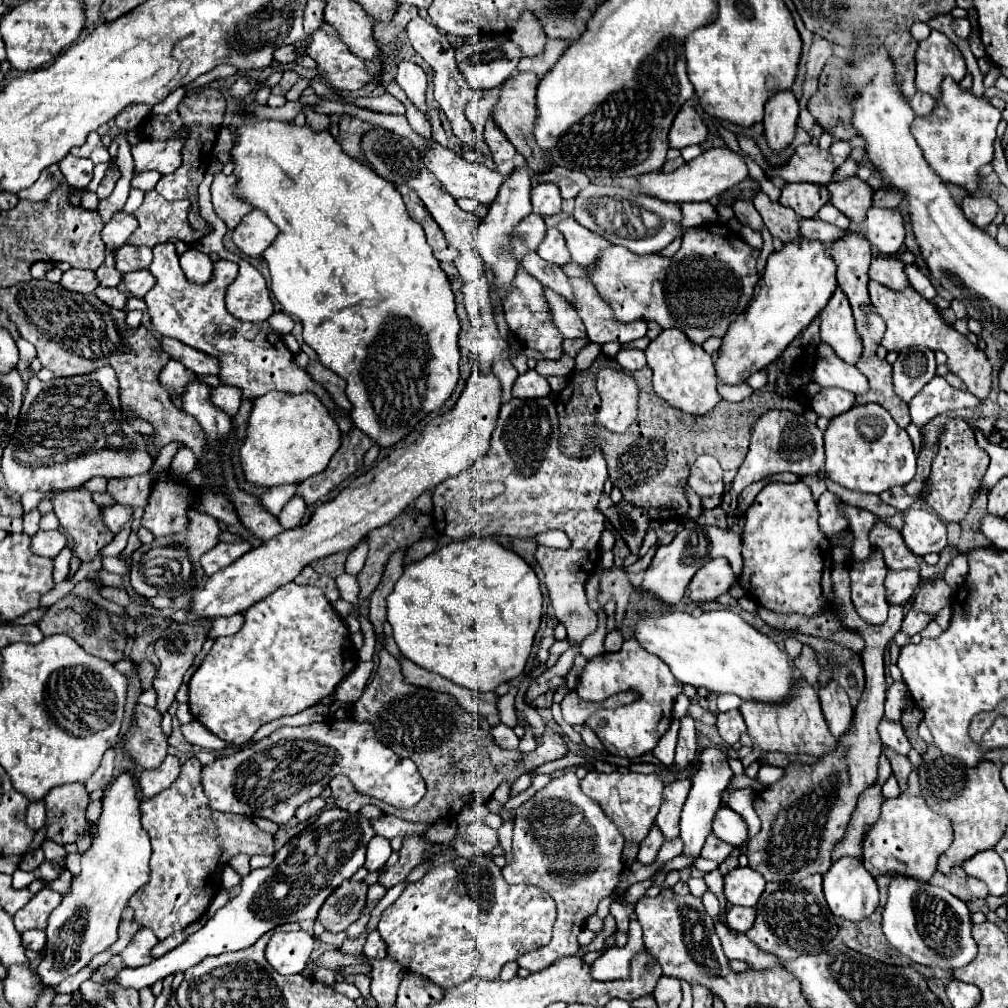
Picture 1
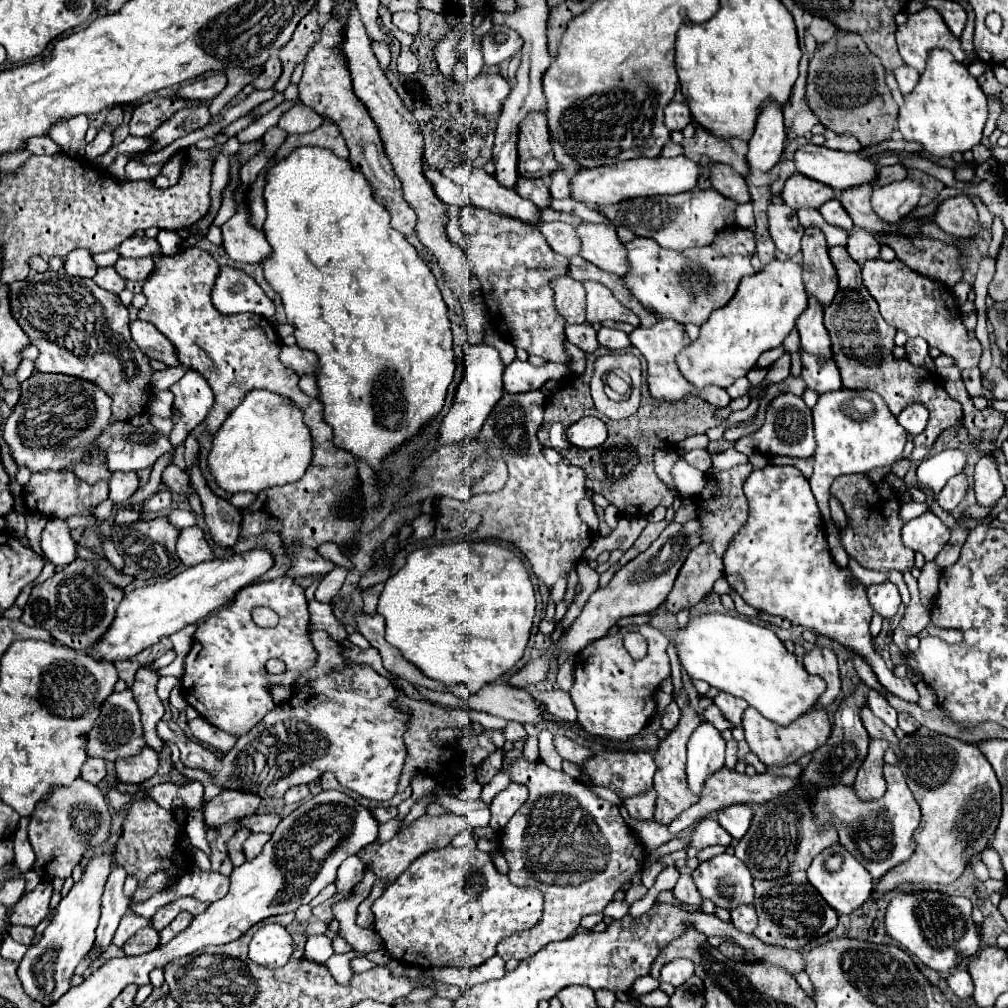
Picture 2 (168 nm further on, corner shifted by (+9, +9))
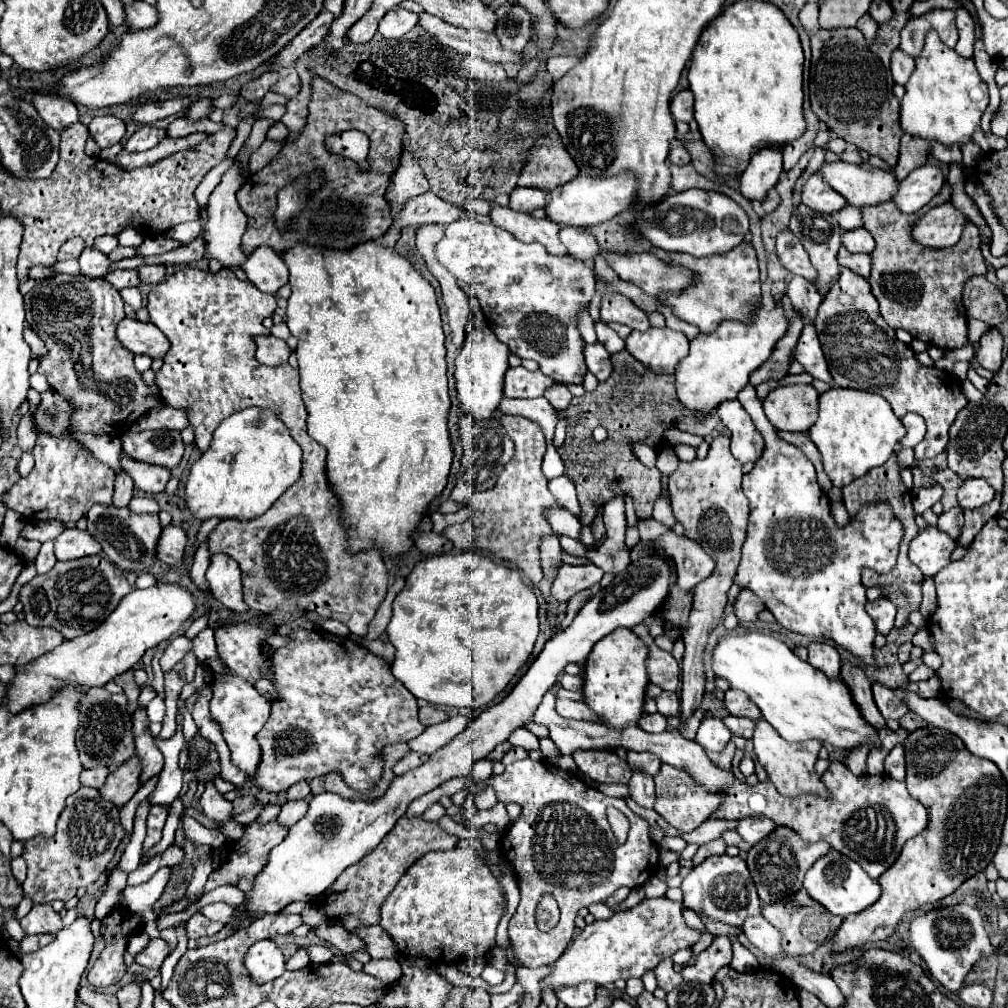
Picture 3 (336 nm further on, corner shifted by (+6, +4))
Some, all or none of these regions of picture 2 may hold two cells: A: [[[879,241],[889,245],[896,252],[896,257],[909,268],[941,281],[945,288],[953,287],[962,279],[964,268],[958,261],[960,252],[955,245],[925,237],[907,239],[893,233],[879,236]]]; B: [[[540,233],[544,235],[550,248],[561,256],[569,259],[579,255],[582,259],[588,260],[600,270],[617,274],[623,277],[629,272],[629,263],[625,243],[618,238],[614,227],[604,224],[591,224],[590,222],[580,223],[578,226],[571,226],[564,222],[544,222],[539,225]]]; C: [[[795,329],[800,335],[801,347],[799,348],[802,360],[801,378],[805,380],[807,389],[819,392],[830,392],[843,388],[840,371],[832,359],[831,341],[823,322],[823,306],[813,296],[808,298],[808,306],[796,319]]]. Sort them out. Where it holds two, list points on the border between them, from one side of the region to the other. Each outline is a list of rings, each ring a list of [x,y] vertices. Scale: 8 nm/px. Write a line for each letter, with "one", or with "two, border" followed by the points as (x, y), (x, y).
A: one
B: two, border (575, 226), (574, 230), (581, 244), (579, 254)
C: two, border (801, 348), (808, 352), (822, 354), (826, 358), (831, 359)

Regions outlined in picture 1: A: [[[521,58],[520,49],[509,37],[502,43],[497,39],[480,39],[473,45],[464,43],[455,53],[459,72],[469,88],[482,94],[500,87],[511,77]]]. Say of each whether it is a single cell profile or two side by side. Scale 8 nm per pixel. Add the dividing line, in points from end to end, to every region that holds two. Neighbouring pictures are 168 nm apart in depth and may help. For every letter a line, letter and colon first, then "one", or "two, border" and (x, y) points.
A: one

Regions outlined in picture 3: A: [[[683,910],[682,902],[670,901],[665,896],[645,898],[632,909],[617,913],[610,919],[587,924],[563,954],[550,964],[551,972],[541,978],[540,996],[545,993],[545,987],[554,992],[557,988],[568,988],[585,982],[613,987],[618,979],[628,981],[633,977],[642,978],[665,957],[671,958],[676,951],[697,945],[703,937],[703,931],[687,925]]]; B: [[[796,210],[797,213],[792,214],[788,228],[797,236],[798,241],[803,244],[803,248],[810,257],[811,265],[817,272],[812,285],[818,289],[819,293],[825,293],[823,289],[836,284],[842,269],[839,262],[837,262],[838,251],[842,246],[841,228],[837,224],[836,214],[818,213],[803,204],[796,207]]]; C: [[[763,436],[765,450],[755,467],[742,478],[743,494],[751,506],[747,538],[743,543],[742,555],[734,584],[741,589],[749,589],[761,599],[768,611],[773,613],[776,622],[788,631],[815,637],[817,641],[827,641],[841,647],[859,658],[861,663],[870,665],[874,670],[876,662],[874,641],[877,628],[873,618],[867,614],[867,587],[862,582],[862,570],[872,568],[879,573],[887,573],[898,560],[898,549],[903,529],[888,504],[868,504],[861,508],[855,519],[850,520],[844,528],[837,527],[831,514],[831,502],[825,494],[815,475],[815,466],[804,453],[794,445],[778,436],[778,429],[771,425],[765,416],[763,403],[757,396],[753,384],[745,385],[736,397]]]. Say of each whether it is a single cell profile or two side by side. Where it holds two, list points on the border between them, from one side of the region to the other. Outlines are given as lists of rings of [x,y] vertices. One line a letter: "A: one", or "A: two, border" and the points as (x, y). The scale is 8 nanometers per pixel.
A: one
B: one
C: one

